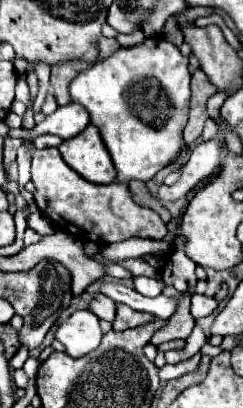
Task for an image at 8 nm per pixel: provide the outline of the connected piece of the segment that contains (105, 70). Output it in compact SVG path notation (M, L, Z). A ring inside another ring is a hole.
M151 36L131 48L119 48L109 58L95 62L91 68L79 72L71 82L71 100L85 106L91 124L95 124L101 132L101 138L111 154L111 160L117 170L117 182L129 180L151 180L161 168L171 164L175 156L185 146L183 128L189 118L189 98L191 98L191 72L189 58L179 52L175 44L165 40L163 36ZM163 112L169 112L163 124Z

